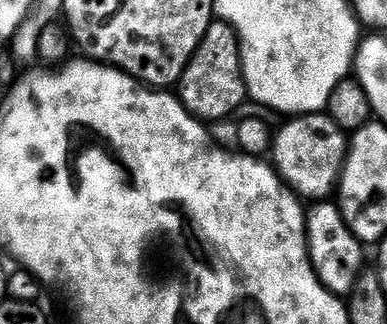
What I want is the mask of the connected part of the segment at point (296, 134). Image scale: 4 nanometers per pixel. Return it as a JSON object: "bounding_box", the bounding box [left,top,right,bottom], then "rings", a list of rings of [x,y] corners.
{"bounding_box":[270,112,349,203],"rings":[[[323,112],[296,115],[285,121],[288,122],[275,134],[270,154],[276,172],[283,177],[284,183],[289,189],[299,194],[301,198],[307,199],[309,197],[309,202],[320,203],[331,198],[328,196],[331,193],[333,196],[337,192],[340,174],[344,172],[344,161],[348,158],[349,134],[336,126]]]}

